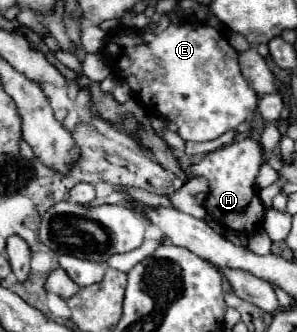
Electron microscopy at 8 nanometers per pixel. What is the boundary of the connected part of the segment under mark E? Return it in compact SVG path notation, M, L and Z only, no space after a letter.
M183 22L183 24L169 24L163 32L153 32L149 28L141 30L121 30L115 34L115 40L107 40L105 54L109 60L117 62L117 74L125 78L129 88L133 90L135 98L151 112L157 112L167 122L177 124L177 134L183 140L191 142L205 142L215 140L227 130L237 128L241 122L253 118L257 108L257 94L241 74L241 66L237 60L237 52L227 44L221 32L207 24L199 22Z

